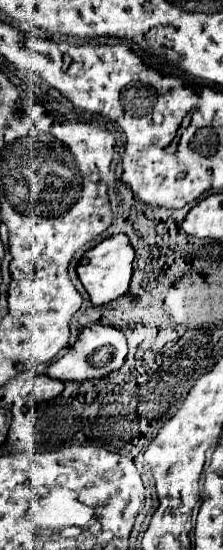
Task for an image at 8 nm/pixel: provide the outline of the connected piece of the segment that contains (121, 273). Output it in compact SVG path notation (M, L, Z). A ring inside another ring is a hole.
M115 234L107 240L103 240L101 244L97 244L95 248L87 250L81 258L81 262L77 264L77 274L81 284L85 286L85 290L91 296L91 302L95 306L107 304L119 296L123 296L129 288L129 280L131 280L131 264L133 264L133 248L129 244L129 238L125 234Z

